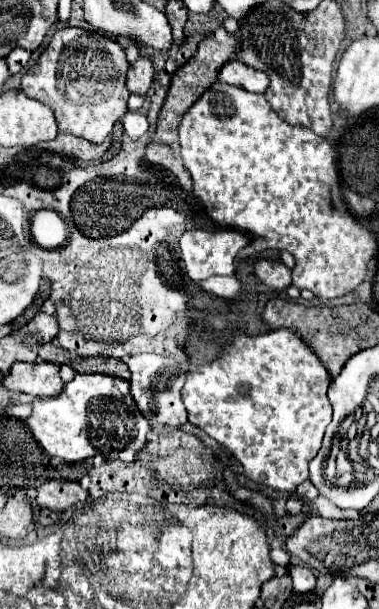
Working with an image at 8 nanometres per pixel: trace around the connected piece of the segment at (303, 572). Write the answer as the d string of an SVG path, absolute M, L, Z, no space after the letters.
M291 565L289 567L289 575L293 579L293 591L297 593L307 593L311 589L315 589L315 575L309 567L303 567L303 565Z

